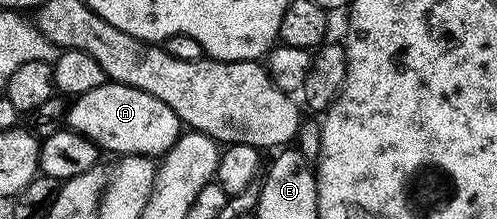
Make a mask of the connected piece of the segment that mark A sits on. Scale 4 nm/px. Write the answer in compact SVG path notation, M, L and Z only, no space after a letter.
M107 80L91 92L76 95L69 110L68 129L76 130L97 143L102 151L114 150L117 156L126 154L144 154L161 156L170 150L183 133L183 124L179 116L163 100L143 92L139 88L124 86Z

